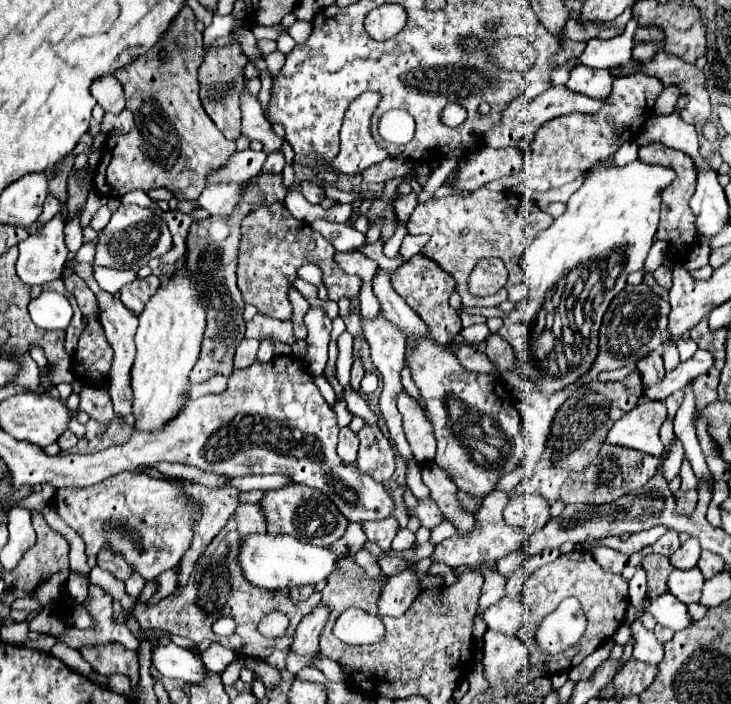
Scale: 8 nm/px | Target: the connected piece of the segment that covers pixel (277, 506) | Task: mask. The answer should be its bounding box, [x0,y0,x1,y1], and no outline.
[260,484,348,546]

